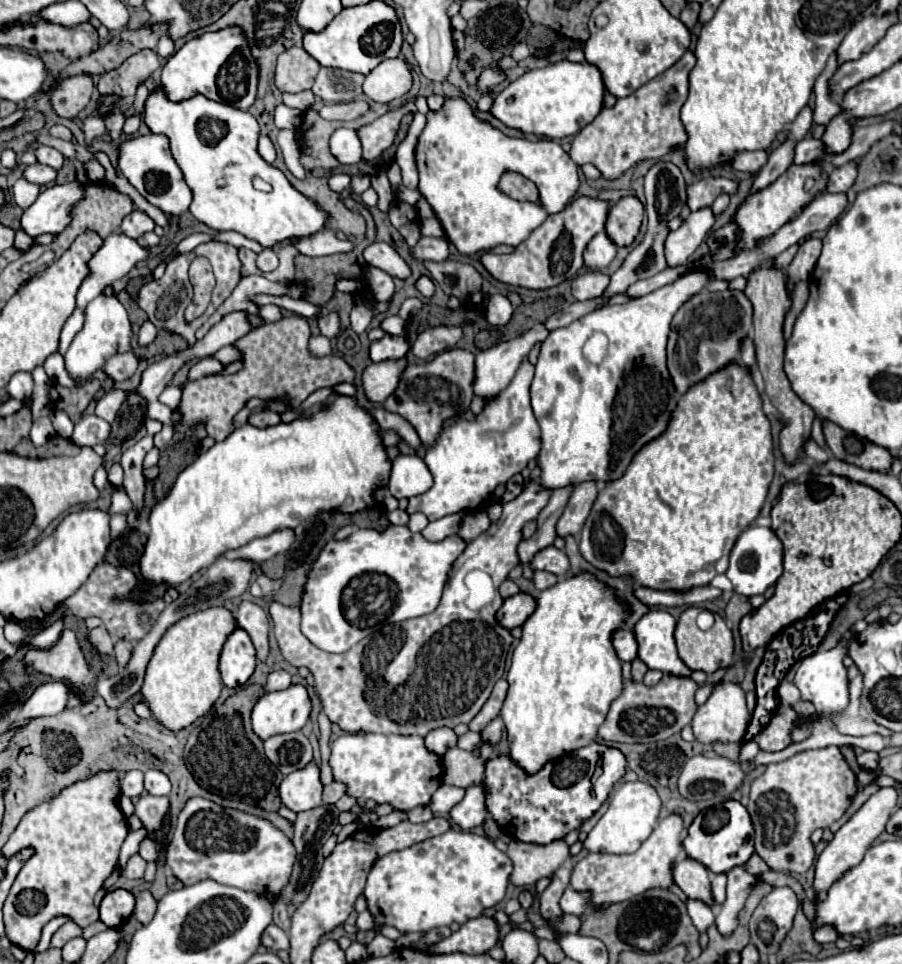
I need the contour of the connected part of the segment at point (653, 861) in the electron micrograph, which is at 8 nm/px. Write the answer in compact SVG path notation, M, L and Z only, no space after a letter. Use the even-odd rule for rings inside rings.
M671 814L659 820L657 828L651 836L641 844L635 854L587 854L579 860L571 874L571 888L573 890L589 890L591 892L591 910L605 910L609 904L617 904L629 900L637 894L643 894L651 888L671 888L673 886L673 864L681 860L683 844L681 844L681 830L683 822L677 814Z

